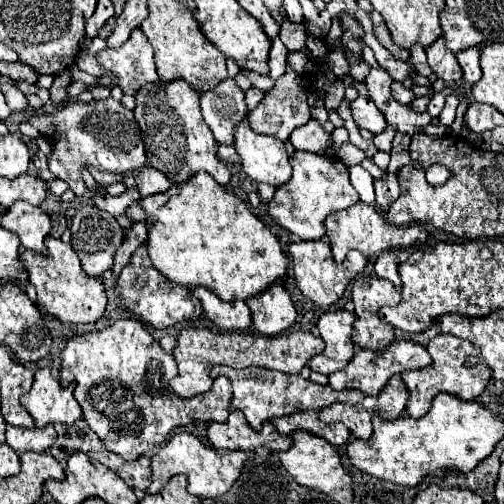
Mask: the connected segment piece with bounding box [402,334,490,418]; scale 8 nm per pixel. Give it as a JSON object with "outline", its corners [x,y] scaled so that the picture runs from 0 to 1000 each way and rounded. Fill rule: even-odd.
{"outline":[[[869,663],[849,679],[849,698],[857,706],[857,722],[841,734],[802,734],[798,754],[810,770],[810,798],[806,798],[806,821],[813,829],[833,829],[849,806],[853,794],[869,778],[889,778],[897,786],[909,786],[917,794],[940,794],[944,786],[956,782],[972,754],[972,730],[956,722],[929,722],[929,710],[940,702],[940,687],[929,675],[905,671],[897,663]]]}

